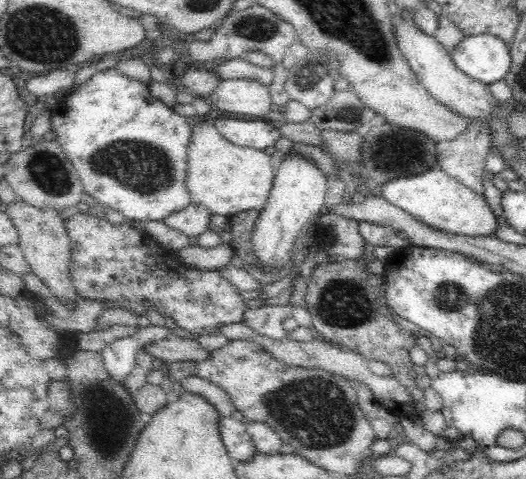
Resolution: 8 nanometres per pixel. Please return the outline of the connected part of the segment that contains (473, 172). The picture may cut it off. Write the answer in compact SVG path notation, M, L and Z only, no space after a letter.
M472 122L458 138L441 146L438 165L480 197L484 197L484 173L491 151L490 128L484 122Z

